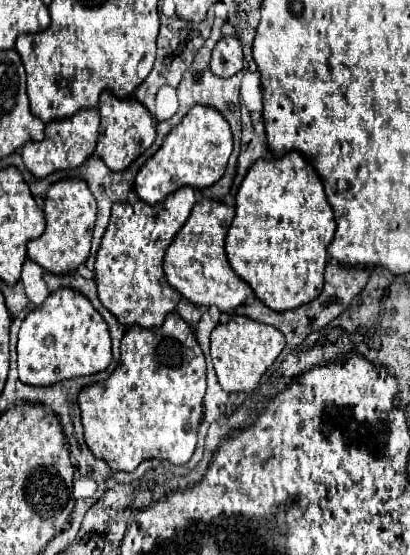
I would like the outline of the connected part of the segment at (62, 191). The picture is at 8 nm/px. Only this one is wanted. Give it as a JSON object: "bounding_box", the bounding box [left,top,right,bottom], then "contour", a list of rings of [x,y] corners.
{"bounding_box":[27,178,97,274],"contour":[[[77,178],[55,182],[47,192],[43,210],[47,218],[47,228],[43,236],[29,242],[27,246],[29,260],[33,260],[45,272],[51,272],[51,274],[75,272],[89,258],[91,234],[93,234],[95,216],[97,216],[97,202],[89,186],[85,186],[85,182]]]}

